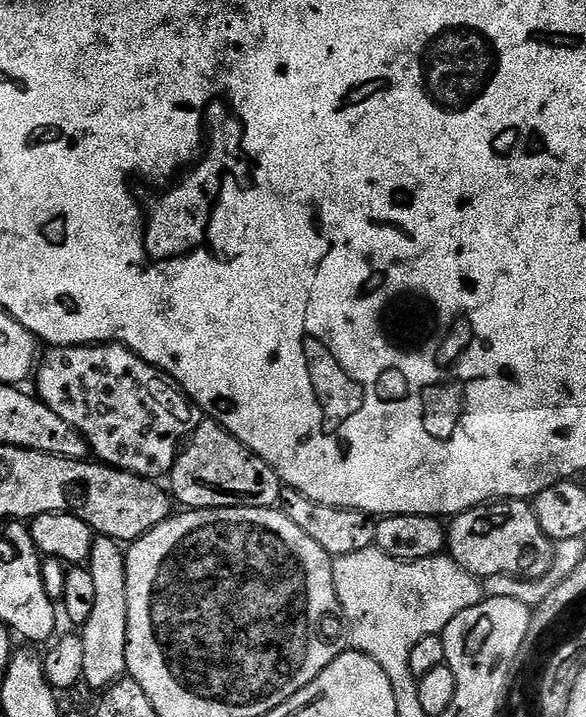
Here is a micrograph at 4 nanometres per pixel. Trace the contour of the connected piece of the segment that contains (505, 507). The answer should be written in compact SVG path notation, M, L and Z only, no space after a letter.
M527 499L497 500L451 517L446 528L446 552L462 570L477 578L511 576L537 581L552 568L554 544L542 534Z

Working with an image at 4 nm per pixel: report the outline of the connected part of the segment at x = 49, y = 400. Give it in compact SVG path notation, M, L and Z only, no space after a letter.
M115 342L76 344L73 348L49 347L34 373L35 384L35 395L43 404L50 406L62 422L70 422L70 426L74 426L99 463L119 468L121 472L133 472L136 476L167 477L176 464L182 441L198 423L194 405L183 388L179 388L161 368L147 364L141 356Z

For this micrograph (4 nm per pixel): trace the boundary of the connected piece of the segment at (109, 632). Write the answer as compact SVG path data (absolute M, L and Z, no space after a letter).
M96 536L92 542L92 552L88 555L86 567L90 574L94 574L94 611L90 614L90 622L82 626L82 650L86 654L83 660L83 683L92 688L103 690L109 688L117 680L125 679L128 670L126 646L128 645L128 595L126 594L126 566L124 565L125 549L109 536Z

